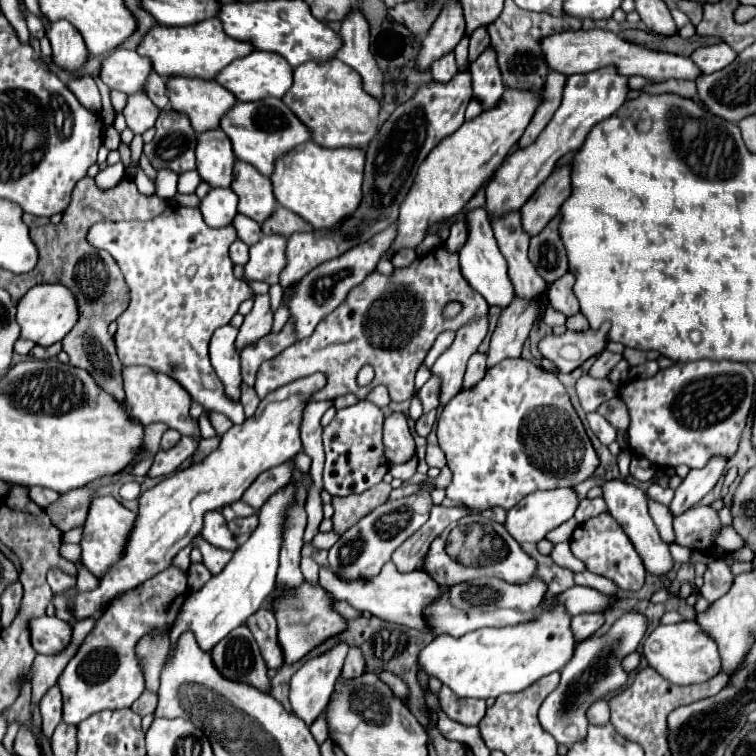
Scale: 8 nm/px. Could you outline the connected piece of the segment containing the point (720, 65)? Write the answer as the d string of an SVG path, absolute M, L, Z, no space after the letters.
M715 43L715 45L705 45L699 47L691 53L693 63L703 71L703 73L715 73L725 69L729 63L733 63L737 53L727 47L725 43Z

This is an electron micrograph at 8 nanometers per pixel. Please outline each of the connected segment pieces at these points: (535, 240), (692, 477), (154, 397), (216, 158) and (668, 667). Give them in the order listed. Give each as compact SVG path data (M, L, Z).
M559 215L549 221L549 225L535 237L531 237L529 245L529 261L537 269L537 273L545 279L545 283L553 283L567 273L567 255L563 243L557 233Z
M713 455L711 461L699 469L699 471L689 471L689 475L683 479L683 483L675 489L675 497L671 501L671 511L673 515L679 515L693 507L699 499L703 499L719 481L727 465L727 457L723 455Z
M125 367L123 369L123 387L125 387L125 399L131 407L131 413L137 421L143 425L149 423L165 423L171 429L177 429L181 435L197 435L199 427L189 417L191 407L191 395L175 383L175 379L167 379L167 375L159 375L159 371L151 371L151 367Z
M221 129L203 133L197 143L197 173L211 187L229 187L233 181L235 151Z
M695 621L659 625L643 641L643 657L663 679L675 685L703 683L703 679L711 679L711 675L717 675L721 671L719 651L715 643L711 643L711 639L707 639L705 635L699 635L699 627L695 627Z

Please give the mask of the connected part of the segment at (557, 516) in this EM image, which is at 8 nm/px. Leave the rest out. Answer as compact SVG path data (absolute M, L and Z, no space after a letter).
M567 487L551 489L551 491L535 491L527 495L525 505L517 505L507 511L505 529L519 541L519 543L539 543L551 529L559 527L563 521L571 519L575 513L575 507L579 505L577 493Z

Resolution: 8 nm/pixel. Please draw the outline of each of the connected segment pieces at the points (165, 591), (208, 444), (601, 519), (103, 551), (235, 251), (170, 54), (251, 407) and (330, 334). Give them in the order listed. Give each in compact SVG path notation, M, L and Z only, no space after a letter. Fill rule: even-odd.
M167 567L135 591L111 603L59 675L57 685L63 693L63 723L79 725L89 715L103 709L131 707L131 703L145 691L143 673L135 657L135 643L151 629L171 627L187 593L187 575L175 567Z
M213 437L213 439L201 439L201 443L199 443L195 455L191 457L193 463L201 463L201 461L211 453L211 451L217 449L217 445L219 445L219 437Z
M609 511L597 515L593 519L587 519L585 523L581 523L573 531L573 535L571 535L571 551L573 551L575 557L585 561L589 571L613 579L625 591L639 591L643 587L643 583L645 583L647 569L643 565L643 559L639 557L633 543L627 539L627 535L621 531L619 523L615 523L615 519L611 517Z
M95 497L91 501L83 539L81 539L81 549L83 549L81 559L95 577L103 577L115 563L119 563L119 559L123 559L135 519L137 519L137 515L133 511L129 511L127 507L123 507L119 501L115 501L113 497Z
M237 239L231 245L231 261L233 263L239 263L239 265L245 265L247 259L249 259L249 247L241 239Z
M207 19L189 27L165 27L157 25L153 27L141 45L137 47L137 53L143 57L149 57L153 63L153 71L157 71L161 77L195 77L203 81L213 81L221 69L225 69L231 61L241 59L255 51L255 47L249 41L237 41L233 37L227 37L223 31L221 19Z
M241 383L241 403L243 403L243 407L245 407L245 415L247 415L247 417L251 417L251 415L255 413L259 401L261 401L261 399L255 395L253 387L247 387L245 383Z
M437 247L429 255L417 259L411 267L395 269L393 277L373 271L327 319L317 325L311 337L293 343L259 367L255 391L263 399L269 391L281 385L323 371L327 375L327 387L317 391L313 401L333 401L345 393L355 393L359 399L365 399L377 385L389 389L391 401L411 399L415 393L415 373L437 335L443 331L459 331L469 321L487 317L487 311L487 301L461 275L459 255L447 253L445 247ZM447 301L465 303L465 311L455 319L443 319L441 311ZM363 365L375 369L375 379L367 387L357 387L355 377Z

